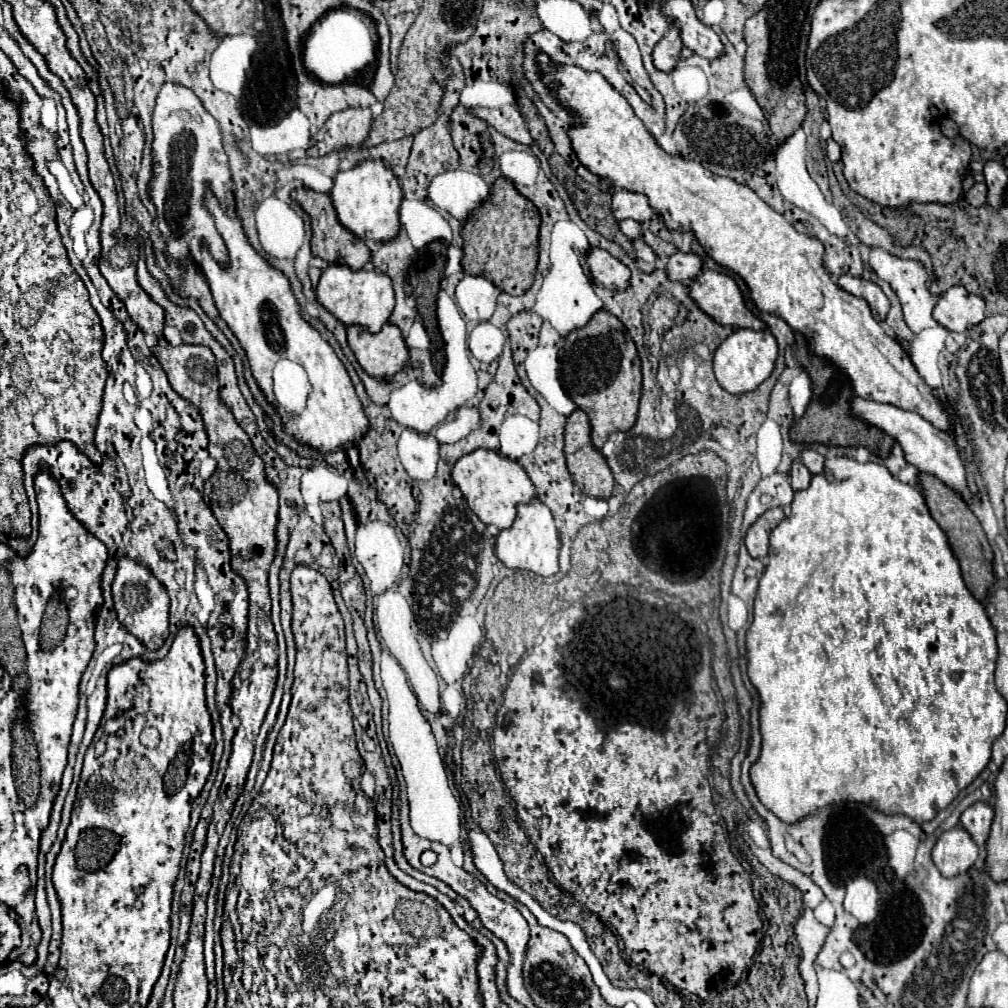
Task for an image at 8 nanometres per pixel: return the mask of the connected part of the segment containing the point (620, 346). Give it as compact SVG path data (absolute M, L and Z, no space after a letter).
M598 310L586 326L572 330L564 338L558 358L562 386L578 408L588 414L596 448L602 448L612 432L630 430L636 424L642 394L642 366L634 340L614 314Z

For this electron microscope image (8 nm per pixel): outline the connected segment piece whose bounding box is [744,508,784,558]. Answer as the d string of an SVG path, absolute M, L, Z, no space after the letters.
M772 508L768 512L764 512L752 526L750 530L746 532L746 548L750 552L752 558L764 558L768 554L768 548L770 548L770 542L768 542L768 536L770 532L776 528L776 524L784 518L784 512L782 508Z

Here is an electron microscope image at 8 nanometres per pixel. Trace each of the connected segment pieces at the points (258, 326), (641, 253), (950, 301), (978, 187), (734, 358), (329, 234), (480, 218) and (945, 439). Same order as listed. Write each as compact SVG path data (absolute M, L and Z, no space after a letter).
M206 186L206 196L204 196L204 206L208 208L208 212L212 214L212 218L214 218L214 222L216 222L216 228L220 230L220 234L222 234L222 238L224 238L224 242L226 242L226 248L228 248L228 266L222 266L220 262L216 262L214 258L212 258L212 254L210 254L210 250L206 248L206 246L202 246L202 258L200 258L200 268L202 268L202 272L206 274L206 278L208 278L208 284L210 284L210 290L212 290L212 296L214 296L214 302L216 302L216 308L218 308L218 312L220 312L220 316L226 320L226 324L230 326L230 330L234 332L234 336L240 340L240 346L246 350L246 356L248 356L248 362L250 362L250 368L252 368L252 374L254 374L254 378L256 378L256 382L258 382L258 386L264 390L264 394L266 394L266 398L270 398L270 396L274 396L274 390L272 390L272 370L274 370L274 364L278 362L278 360L282 360L282 358L290 358L290 360L298 360L298 364L302 364L304 368L306 368L306 374L308 374L308 380L310 380L310 384L312 384L312 390L310 390L310 396L308 396L308 406L304 408L304 412L302 412L302 416L296 416L294 418L294 428L288 428L288 430L294 430L294 432L288 432L288 434L292 434L292 436L296 436L296 440L300 440L300 442L304 442L304 444L308 444L308 446L312 446L312 448L316 448L316 450L320 450L320 452L336 452L336 450L340 450L340 448L348 448L348 442L358 442L358 432L362 432L362 428L366 428L366 414L364 414L364 410L362 410L362 404L360 404L360 398L356 396L356 390L354 390L354 386L352 386L352 380L350 380L350 376L348 376L348 372L346 372L346 368L344 368L344 364L342 364L342 360L336 356L336 352L332 350L332 346L320 336L320 332L316 330L316 328L312 328L302 316L300 316L300 304L298 304L298 300L296 300L296 296L294 296L294 292L292 292L292 288L290 288L290 280L284 276L284 272L280 272L280 270L276 270L274 266L270 266L254 248L252 248L252 244L248 242L248 236L246 236L246 232L244 232L244 228L242 228L242 220L238 218L238 216L228 216L226 212L224 212L224 208L220 206L220 202L218 202L218 198L210 192L210 188Z
M638 238L634 242L634 248L636 248L636 262L638 262L638 266L646 274L652 274L656 270L656 254L652 252L652 248L648 244L644 244L642 240L638 240Z
M952 286L934 306L934 318L952 332L966 332L986 318L984 306L980 296L966 292L964 286Z
M974 184L974 188L966 196L966 202L972 204L972 206L976 206L976 208L984 206L986 200L988 200L988 188L986 188L986 184Z
M736 328L716 350L714 354L714 374L718 384L730 394L744 394L760 386L774 370L778 358L778 342L768 332L756 332L750 328Z
M302 186L302 188L296 188L292 192L292 198L312 218L312 230L314 230L314 236L312 236L312 254L314 256L324 258L328 264L340 264L340 262L344 262L344 264L350 264L350 268L362 268L366 262L370 262L370 250L368 250L366 242L362 238L354 236L350 230L346 230L340 224L330 194L320 194L320 192L314 192L314 190Z
M498 178L492 186L490 198L464 222L464 272L472 276L486 276L490 282L498 284L500 290L512 296L524 294L534 282L538 264L538 230L538 208L524 198L508 178Z
M854 398L852 400L852 412L860 418L864 418L868 424L884 430L886 434L890 434L904 450L904 456L906 460L916 466L920 472L924 474L932 474L936 476L938 480L942 480L948 488L952 488L956 494L960 496L972 496L970 488L968 488L968 482L966 482L966 468L964 468L964 460L960 456L960 450L954 442L954 438L944 432L944 430L938 430L934 428L928 420L924 420L920 414L916 412L908 412L908 410L902 410L898 406L892 406L892 404L880 404L880 402L872 402L872 400L864 400L864 398Z

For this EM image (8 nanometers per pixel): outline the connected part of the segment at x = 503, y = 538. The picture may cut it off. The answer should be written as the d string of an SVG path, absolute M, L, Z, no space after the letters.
M534 498L528 504L518 504L518 514L516 514L514 524L510 528L502 530L496 538L496 556L508 568L530 570L540 576L554 576L560 570L558 550L560 550L560 538L558 538L556 526L554 526L552 512L538 498Z

